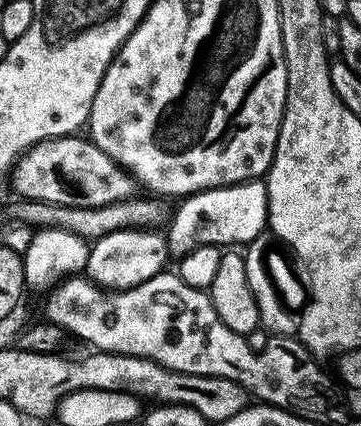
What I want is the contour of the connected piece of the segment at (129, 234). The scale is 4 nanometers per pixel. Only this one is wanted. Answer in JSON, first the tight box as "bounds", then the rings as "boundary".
{"bounds":[85,228,168,292],"boundary":[[[131,228],[117,230],[97,239],[90,246],[90,255],[86,261],[85,273],[89,281],[99,288],[110,292],[131,290],[133,286],[144,284],[152,276],[163,273],[167,269],[168,242],[150,228]]]}

